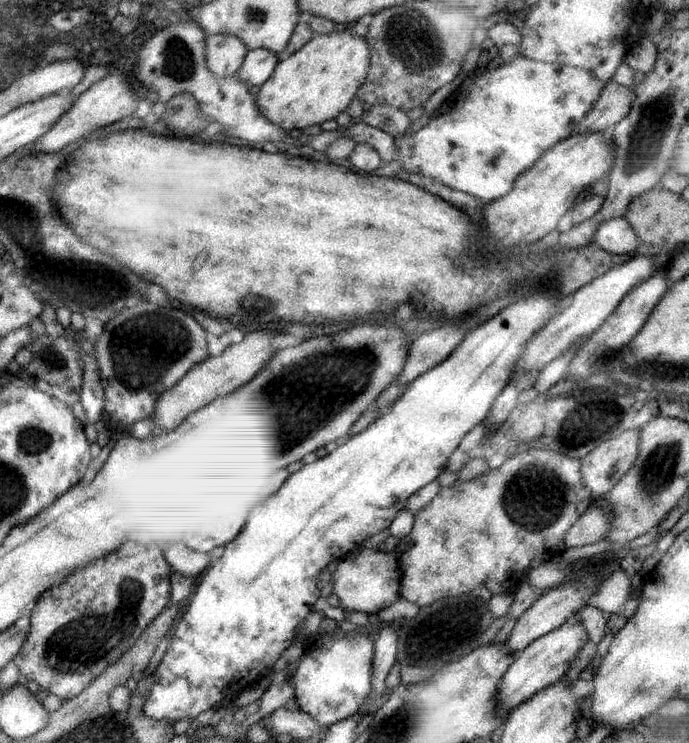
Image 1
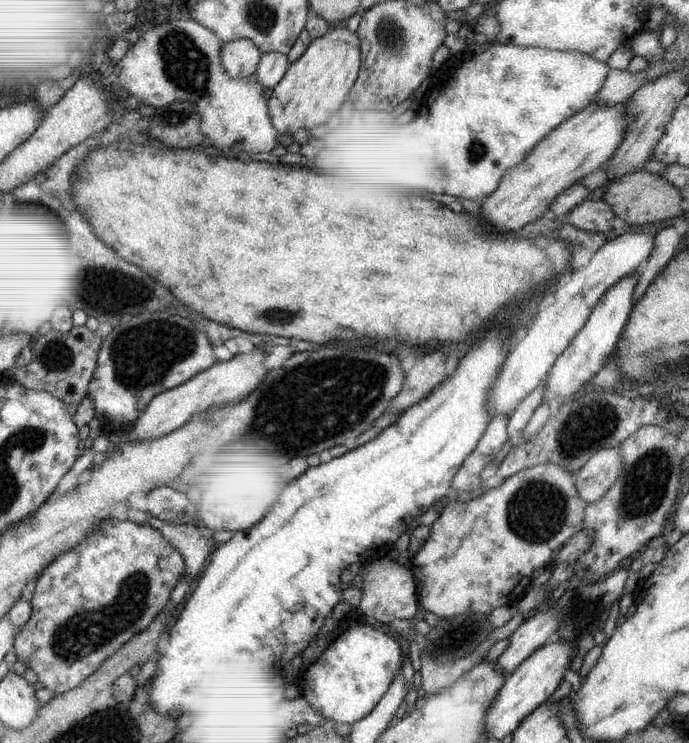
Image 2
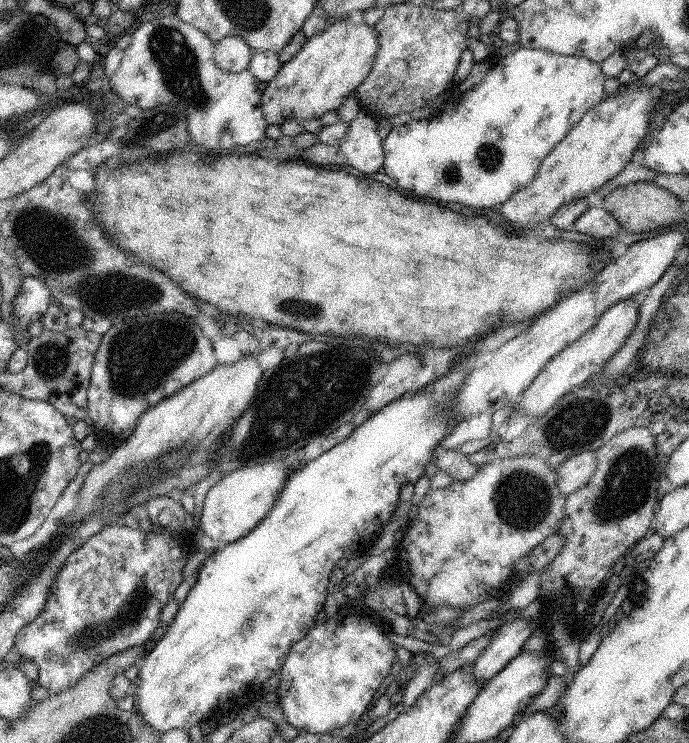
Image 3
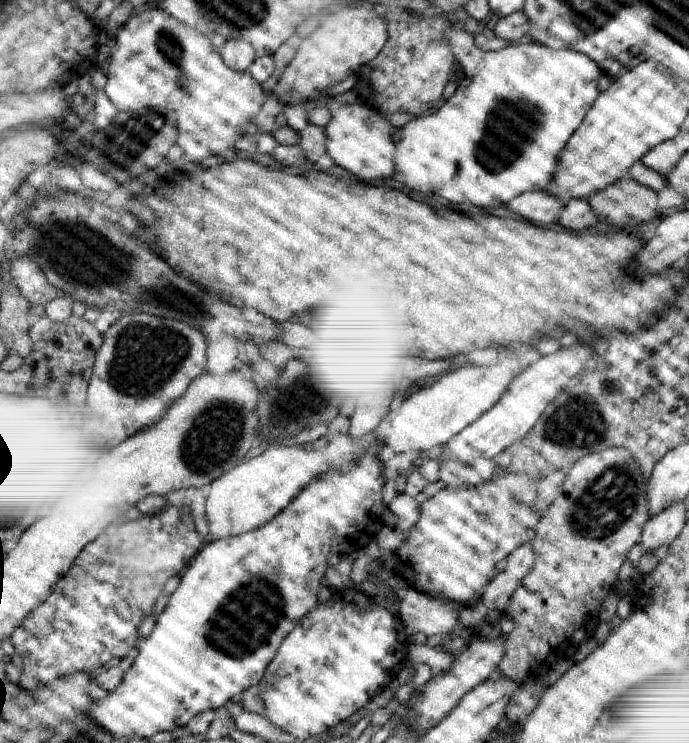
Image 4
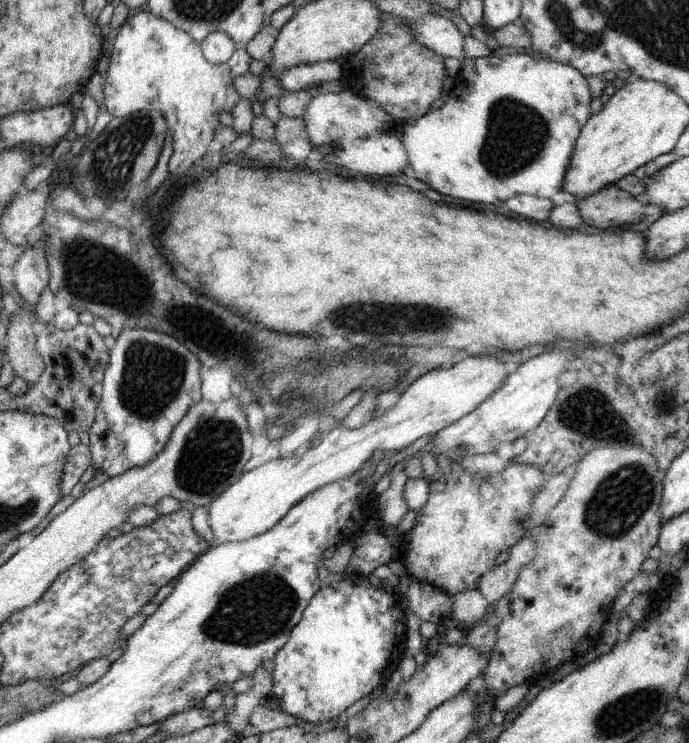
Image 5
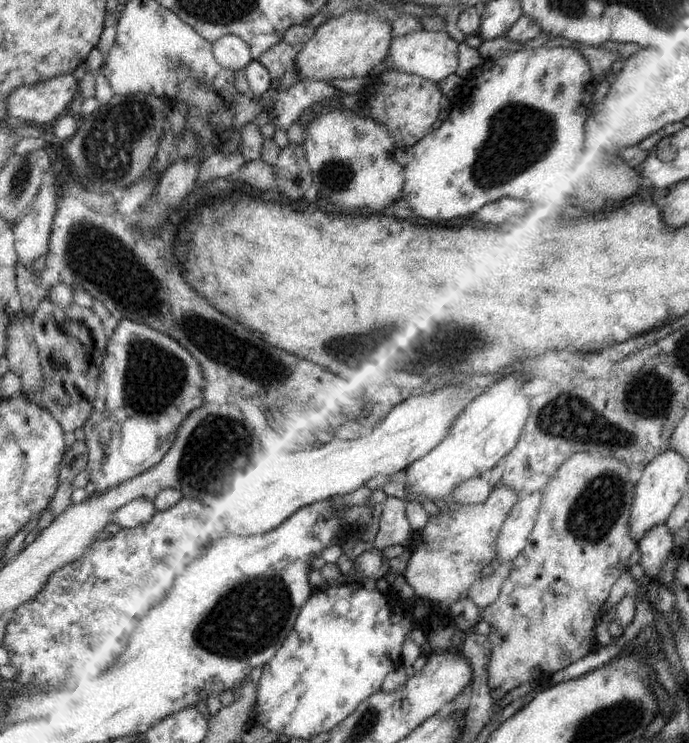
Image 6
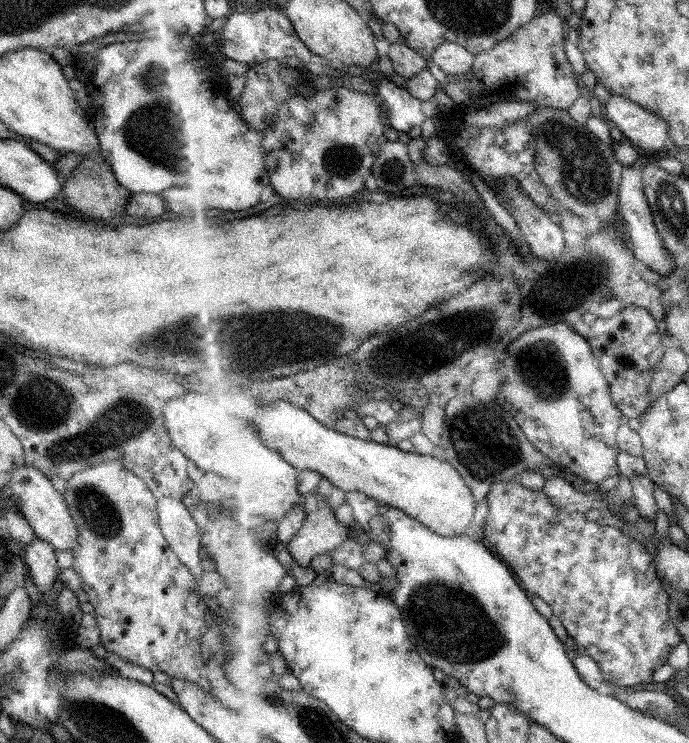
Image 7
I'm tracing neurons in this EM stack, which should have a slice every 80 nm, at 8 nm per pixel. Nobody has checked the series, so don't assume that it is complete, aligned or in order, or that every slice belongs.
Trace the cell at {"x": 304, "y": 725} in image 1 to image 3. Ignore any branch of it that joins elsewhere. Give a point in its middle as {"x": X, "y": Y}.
{"x": 260, "y": 732}

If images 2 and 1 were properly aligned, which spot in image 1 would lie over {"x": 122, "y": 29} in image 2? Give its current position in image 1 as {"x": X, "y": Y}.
{"x": 126, "y": 30}

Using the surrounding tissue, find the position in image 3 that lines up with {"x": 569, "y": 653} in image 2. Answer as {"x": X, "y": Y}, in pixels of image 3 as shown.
{"x": 568, "y": 647}

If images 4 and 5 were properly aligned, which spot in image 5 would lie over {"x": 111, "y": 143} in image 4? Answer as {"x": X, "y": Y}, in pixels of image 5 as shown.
{"x": 110, "y": 151}

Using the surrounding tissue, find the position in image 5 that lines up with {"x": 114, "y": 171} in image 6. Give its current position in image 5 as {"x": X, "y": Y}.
{"x": 115, "y": 190}

